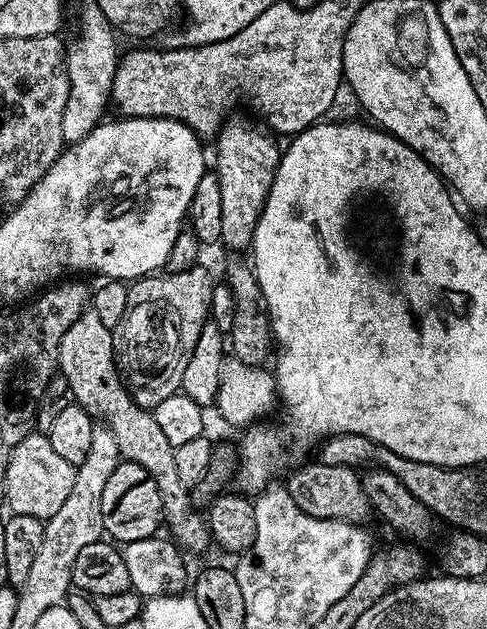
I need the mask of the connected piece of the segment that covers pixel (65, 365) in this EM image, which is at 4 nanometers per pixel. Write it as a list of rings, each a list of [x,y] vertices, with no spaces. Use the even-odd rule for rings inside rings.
[[[84,309],[83,314],[60,338],[57,369],[67,380],[67,388],[71,390],[72,398],[82,405],[92,418],[111,428],[113,439],[117,439],[120,458],[145,467],[153,483],[157,483],[157,491],[163,504],[163,521],[166,528],[167,525],[171,528],[170,540],[188,554],[203,553],[207,548],[212,548],[211,531],[204,514],[192,509],[189,487],[181,483],[181,478],[177,475],[177,466],[173,463],[175,446],[169,443],[169,439],[165,439],[161,427],[157,427],[154,412],[141,409],[137,402],[132,401],[124,378],[117,372],[116,338],[112,329],[101,323],[95,309]]]

